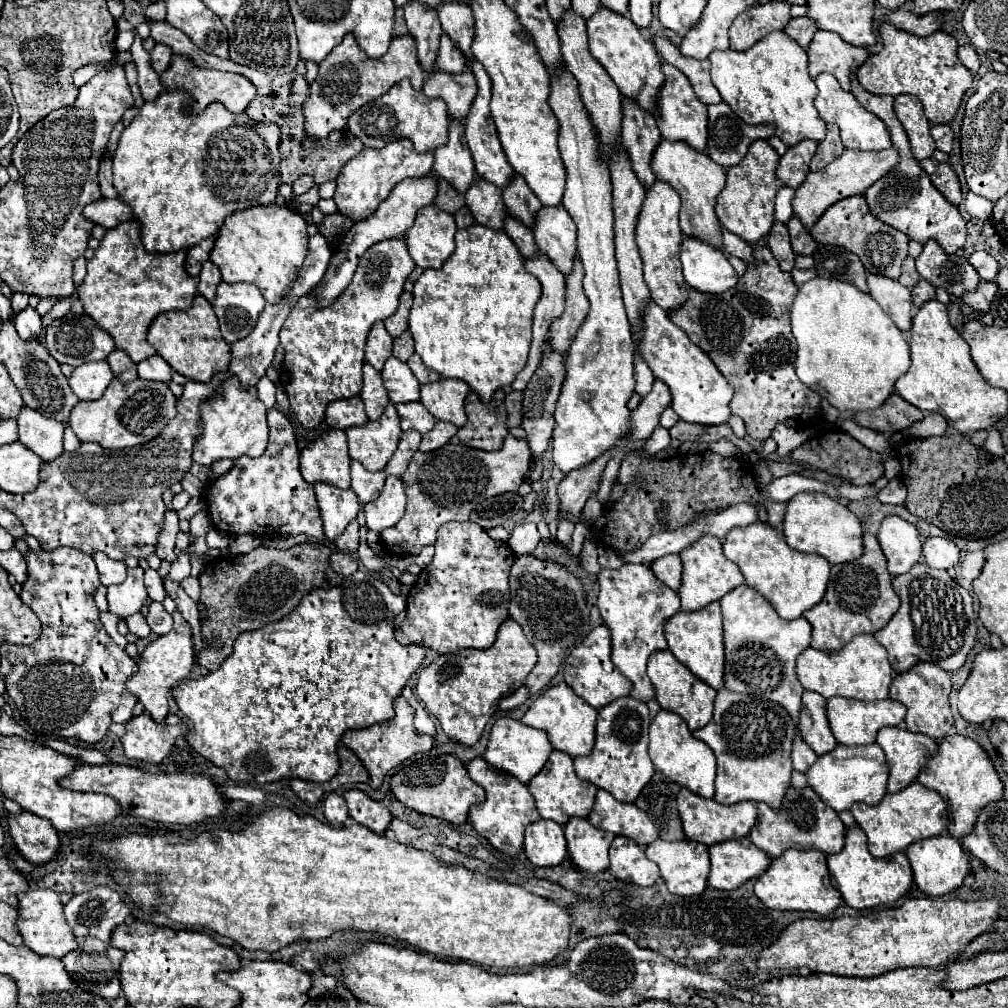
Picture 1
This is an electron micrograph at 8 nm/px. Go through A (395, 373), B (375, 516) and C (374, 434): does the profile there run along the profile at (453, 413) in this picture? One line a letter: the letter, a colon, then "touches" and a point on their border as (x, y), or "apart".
A: touches (420, 392)
B: apart
C: apart

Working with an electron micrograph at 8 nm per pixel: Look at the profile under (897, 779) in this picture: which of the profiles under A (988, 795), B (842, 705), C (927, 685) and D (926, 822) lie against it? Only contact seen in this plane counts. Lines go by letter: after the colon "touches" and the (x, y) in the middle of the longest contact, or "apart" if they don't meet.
A: touches (927, 761)
B: touches (886, 727)
C: touches (919, 733)
D: touches (901, 789)

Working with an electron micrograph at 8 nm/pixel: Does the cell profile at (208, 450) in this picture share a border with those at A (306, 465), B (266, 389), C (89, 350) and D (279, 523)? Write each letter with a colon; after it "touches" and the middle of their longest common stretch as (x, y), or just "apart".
A: apart
B: touches (260, 399)
C: apart
D: touches (267, 441)

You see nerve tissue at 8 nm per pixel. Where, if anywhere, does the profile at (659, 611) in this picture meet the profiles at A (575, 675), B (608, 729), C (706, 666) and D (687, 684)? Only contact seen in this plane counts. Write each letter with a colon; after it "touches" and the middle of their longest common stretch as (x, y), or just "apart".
A: touches (613, 661)
B: touches (637, 699)
C: touches (664, 628)
D: touches (647, 672)

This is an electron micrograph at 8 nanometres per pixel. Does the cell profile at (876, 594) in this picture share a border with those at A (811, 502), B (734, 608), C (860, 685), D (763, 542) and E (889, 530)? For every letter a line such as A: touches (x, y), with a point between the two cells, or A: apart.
A: touches (854, 559)
B: touches (811, 629)
C: touches (843, 646)
D: touches (823, 594)
E: touches (884, 556)

